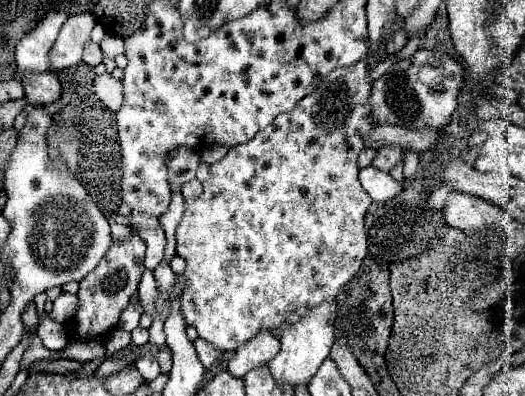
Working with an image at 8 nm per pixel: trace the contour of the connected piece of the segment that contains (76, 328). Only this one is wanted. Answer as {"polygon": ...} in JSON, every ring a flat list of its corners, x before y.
{"polygon":[[131,233,123,241,113,241,107,255,101,259,101,263,91,271,81,283,79,283,79,307,71,323,67,325,67,333,73,339,79,341,97,341,101,337,107,337,111,331,119,325,119,315,129,305,131,295,137,291,141,275,145,273,145,241,139,237,139,233]]}

